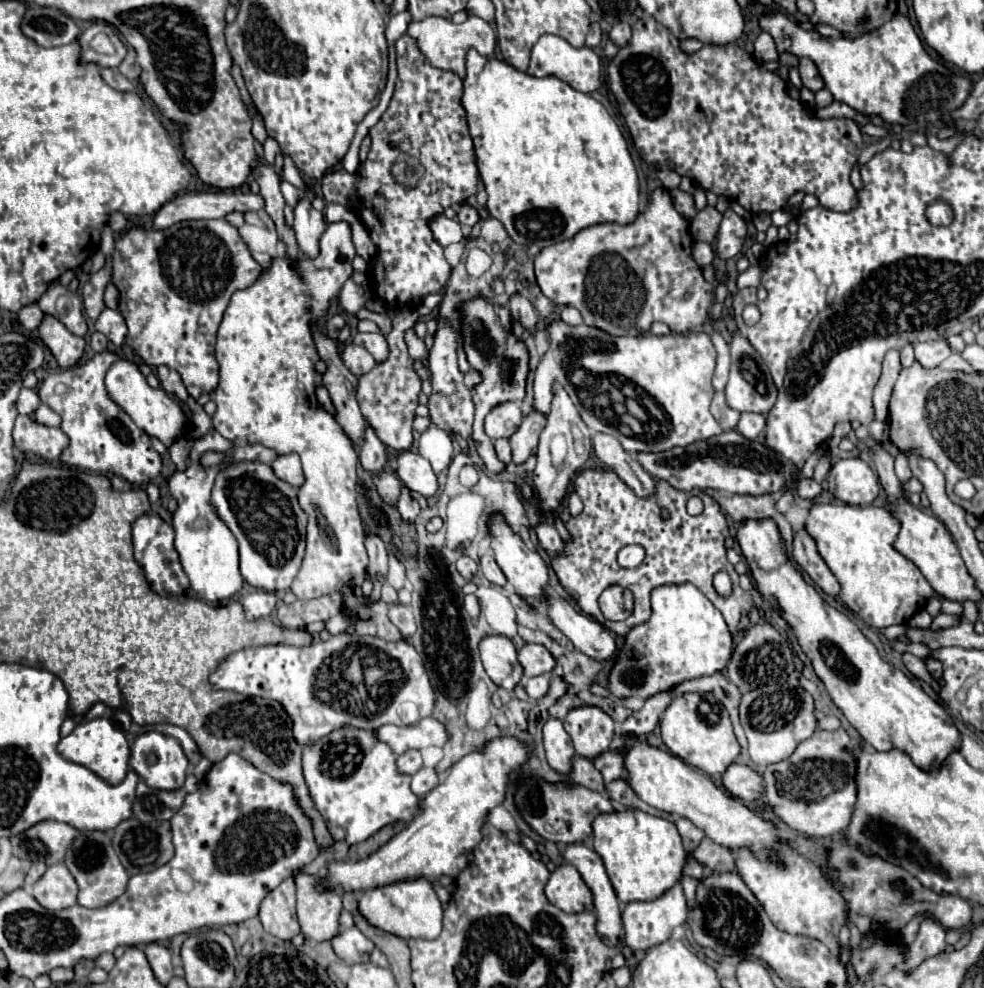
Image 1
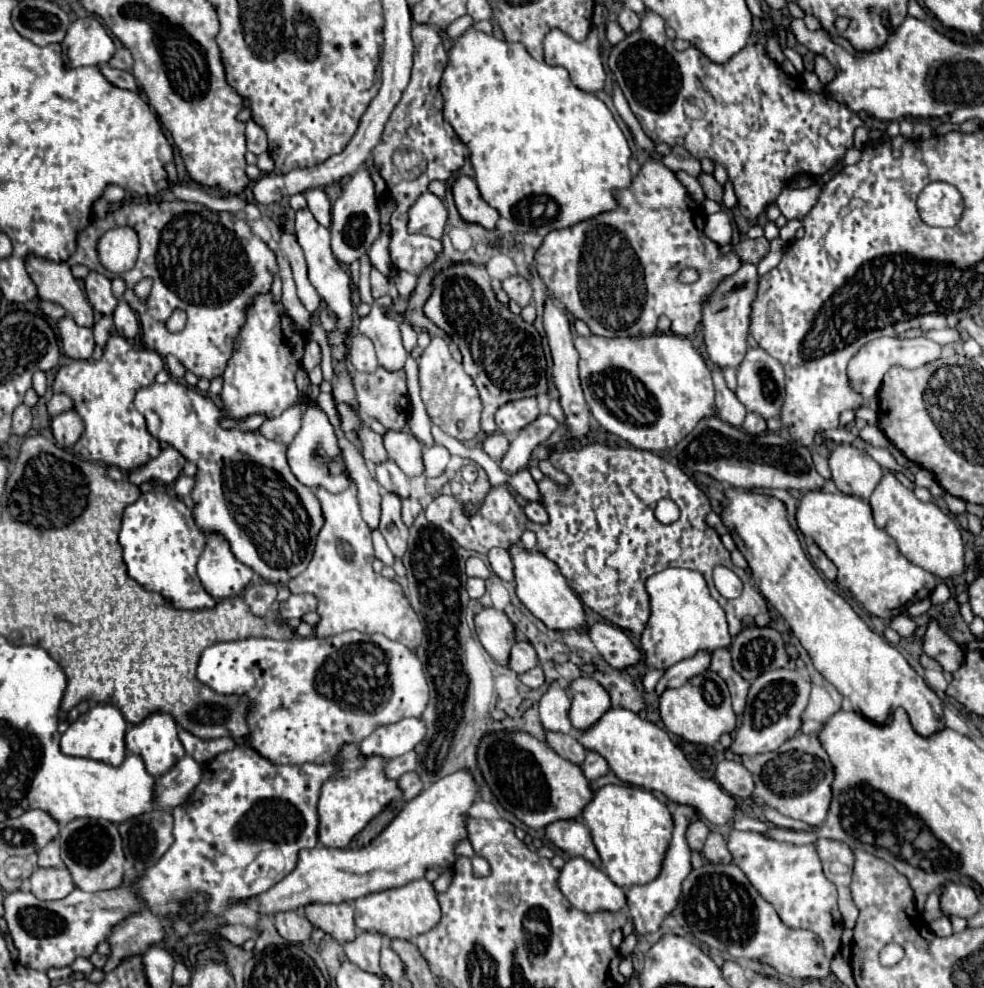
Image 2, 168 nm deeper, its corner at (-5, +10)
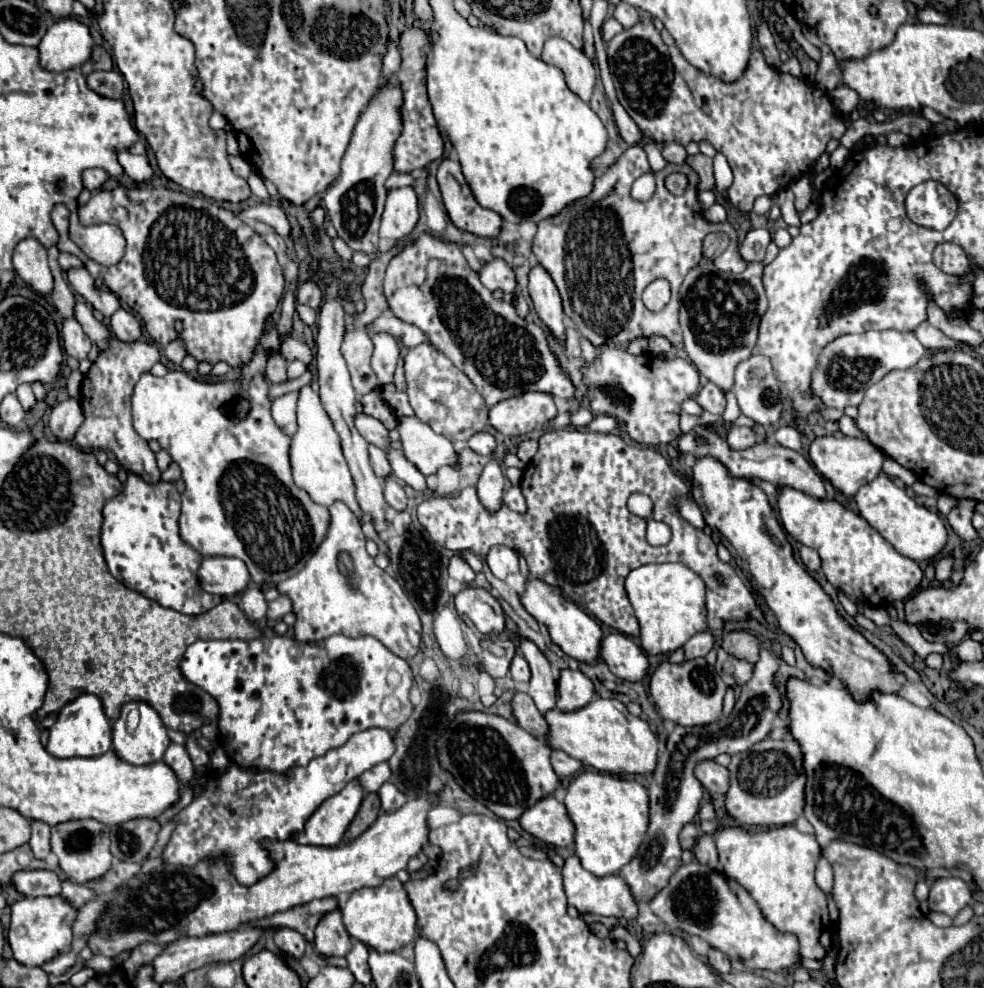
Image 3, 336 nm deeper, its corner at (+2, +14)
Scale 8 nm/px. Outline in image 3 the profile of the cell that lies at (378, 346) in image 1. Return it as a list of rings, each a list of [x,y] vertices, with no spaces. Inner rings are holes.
[[[376,332],[376,334],[372,334],[372,342],[374,342],[372,368],[374,368],[376,376],[378,376],[378,382],[382,386],[390,384],[394,380],[396,362],[400,358],[400,344],[388,332]]]

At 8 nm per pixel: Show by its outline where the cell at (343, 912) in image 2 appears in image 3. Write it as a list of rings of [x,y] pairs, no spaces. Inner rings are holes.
[[[340,910],[326,912],[316,926],[314,946],[324,956],[346,956],[352,948],[352,940],[348,930],[344,928]]]

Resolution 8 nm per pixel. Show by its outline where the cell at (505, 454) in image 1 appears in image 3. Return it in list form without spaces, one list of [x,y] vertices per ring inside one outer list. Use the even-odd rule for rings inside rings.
[[[478,432],[468,440],[468,446],[482,456],[492,456],[492,452],[496,450],[496,440],[488,432]]]

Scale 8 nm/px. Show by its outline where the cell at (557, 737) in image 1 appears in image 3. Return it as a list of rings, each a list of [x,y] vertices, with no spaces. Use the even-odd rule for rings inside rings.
[[[522,640],[520,648],[530,664],[530,670],[532,670],[528,696],[534,700],[536,708],[542,714],[548,710],[554,710],[556,708],[556,682],[550,672],[550,662],[530,640]]]

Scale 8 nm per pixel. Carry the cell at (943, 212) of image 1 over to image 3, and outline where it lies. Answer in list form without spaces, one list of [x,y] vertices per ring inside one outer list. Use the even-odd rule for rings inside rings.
[[[934,180],[914,186],[906,196],[908,218],[924,228],[944,230],[954,220],[956,208],[958,202],[954,194]]]

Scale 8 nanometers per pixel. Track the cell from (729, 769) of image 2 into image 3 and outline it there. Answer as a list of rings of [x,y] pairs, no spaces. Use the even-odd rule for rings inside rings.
[[[706,760],[706,762],[698,764],[696,766],[696,778],[702,782],[702,786],[708,792],[718,792],[718,794],[728,792],[728,784],[730,784],[728,770],[724,766],[716,764],[714,760]]]

